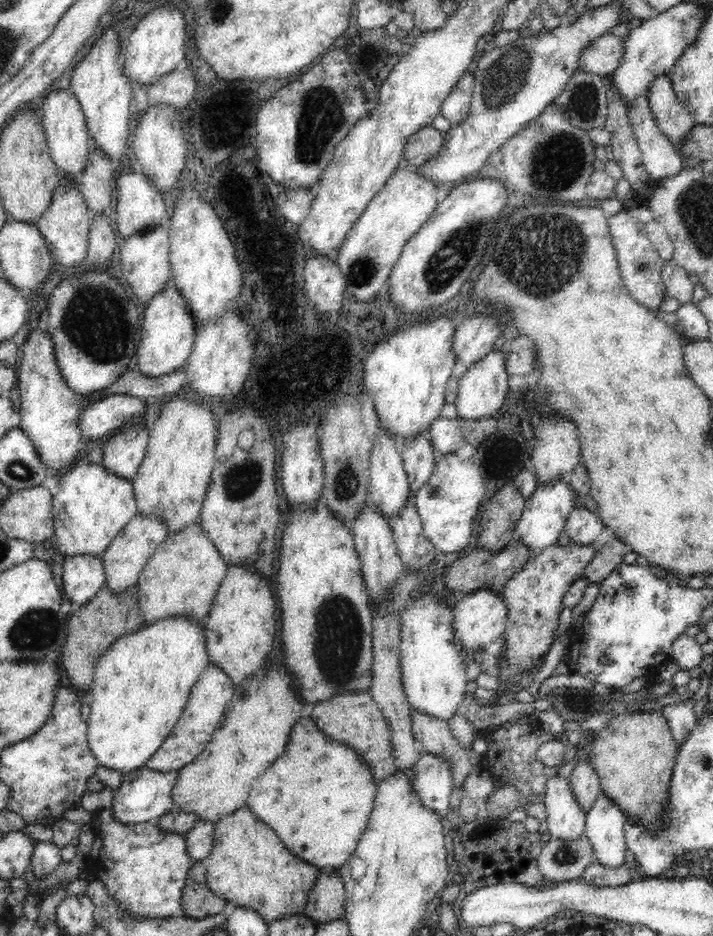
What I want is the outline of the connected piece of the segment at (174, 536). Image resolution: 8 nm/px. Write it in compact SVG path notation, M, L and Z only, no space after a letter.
M198 522L170 532L140 573L137 589L141 616L148 626L160 619L192 616L203 624L228 566Z

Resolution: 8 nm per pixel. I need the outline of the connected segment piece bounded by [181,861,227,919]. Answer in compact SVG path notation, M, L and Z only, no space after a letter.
M206 861L193 863L188 871L186 886L181 896L182 914L186 917L203 919L214 916L224 908L225 898L214 894L206 884Z

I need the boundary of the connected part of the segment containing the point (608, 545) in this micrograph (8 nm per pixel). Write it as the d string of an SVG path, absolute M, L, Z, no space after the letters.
M613 535L600 549L596 550L595 557L586 565L582 576L588 579L590 584L602 582L612 570L622 564L624 554L630 551L624 541Z

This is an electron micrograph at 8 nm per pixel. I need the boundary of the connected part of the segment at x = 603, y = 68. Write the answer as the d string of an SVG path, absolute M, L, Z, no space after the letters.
M608 33L595 38L585 51L582 50L577 68L601 77L610 75L618 68L623 54L624 43L621 37Z

